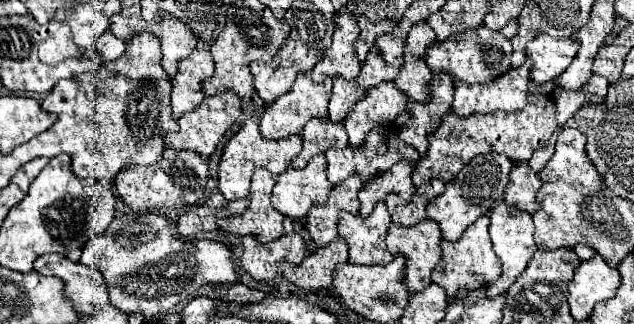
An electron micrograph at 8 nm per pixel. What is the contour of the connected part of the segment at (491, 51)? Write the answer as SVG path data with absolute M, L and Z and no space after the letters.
M481 25L477 29L455 35L453 41L435 43L433 47L429 47L425 55L425 63L431 69L431 73L437 77L441 73L449 73L453 83L457 81L463 81L469 85L489 83L511 69L511 43L499 31L491 31L489 27Z

